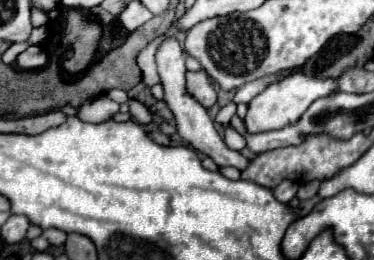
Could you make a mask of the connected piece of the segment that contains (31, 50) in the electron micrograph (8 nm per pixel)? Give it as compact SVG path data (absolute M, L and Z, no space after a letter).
M30 45L16 57L20 69L40 69L48 63L48 53L40 45Z

